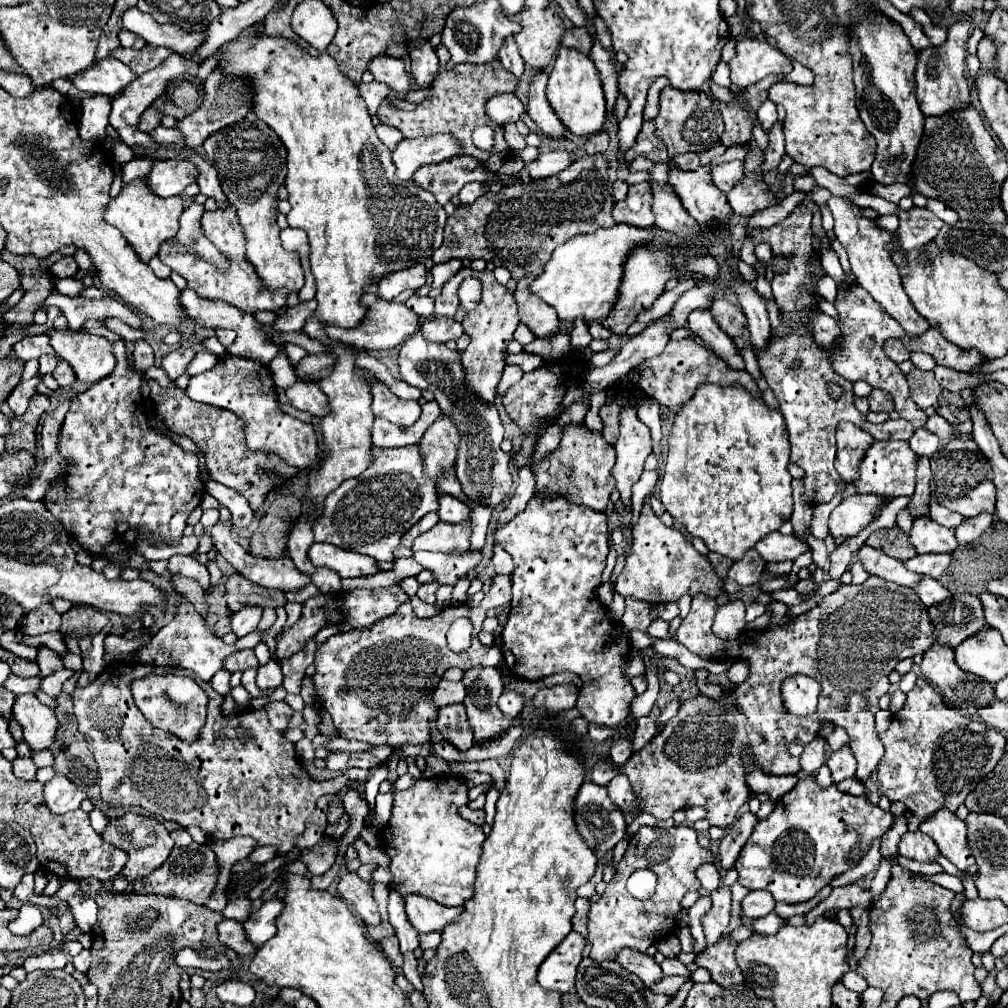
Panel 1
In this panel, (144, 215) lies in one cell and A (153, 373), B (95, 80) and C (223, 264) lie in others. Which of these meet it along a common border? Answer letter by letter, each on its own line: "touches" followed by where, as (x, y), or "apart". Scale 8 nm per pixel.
A: apart
B: apart
C: touches (178, 224)

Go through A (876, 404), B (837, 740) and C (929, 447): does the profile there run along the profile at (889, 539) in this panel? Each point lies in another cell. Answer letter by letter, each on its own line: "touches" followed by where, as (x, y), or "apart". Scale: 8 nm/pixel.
A: apart
B: apart
C: apart

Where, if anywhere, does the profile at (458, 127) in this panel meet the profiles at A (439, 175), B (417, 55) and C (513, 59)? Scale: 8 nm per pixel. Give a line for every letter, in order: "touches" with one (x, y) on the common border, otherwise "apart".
A: touches (473, 157)
B: touches (438, 67)
C: touches (507, 69)

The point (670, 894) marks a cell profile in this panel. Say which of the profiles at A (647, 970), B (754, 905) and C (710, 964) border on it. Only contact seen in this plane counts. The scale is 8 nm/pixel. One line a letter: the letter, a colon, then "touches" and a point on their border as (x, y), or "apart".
A: touches (628, 948)
B: apart
C: apart

